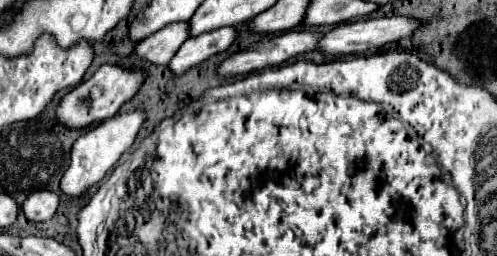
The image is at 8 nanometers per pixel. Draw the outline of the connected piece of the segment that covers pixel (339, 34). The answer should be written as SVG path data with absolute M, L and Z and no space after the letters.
M392 16L392 18L368 18L368 20L356 20L356 22L348 22L342 24L330 32L326 32L320 38L320 48L318 52L326 54L326 56L346 56L346 54L362 54L366 50L372 48L380 48L384 44L402 40L412 36L418 28L422 26L420 20L412 18L412 16Z

